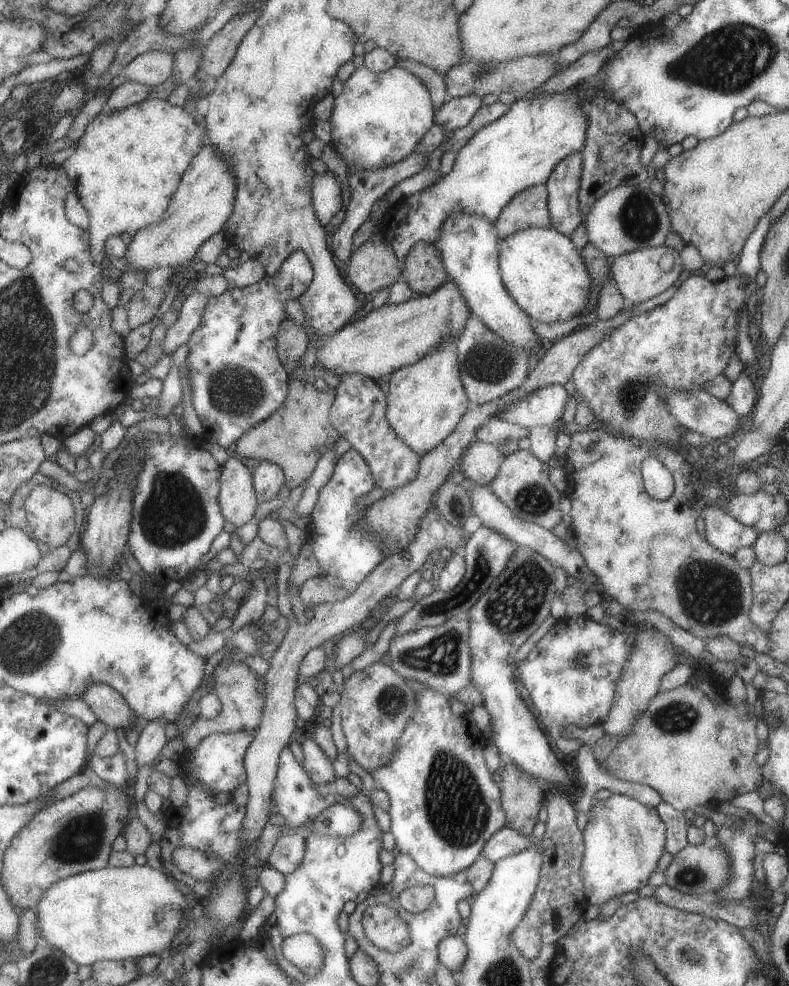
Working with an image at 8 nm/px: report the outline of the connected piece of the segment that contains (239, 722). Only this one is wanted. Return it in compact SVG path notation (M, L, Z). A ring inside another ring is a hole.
M232 648L230 655L223 659L214 670L212 687L214 694L221 703L219 714L212 719L204 719L198 716L195 722L184 732L183 740L187 750L193 750L199 741L211 733L234 733L237 731L253 731L258 727L264 707L264 696L258 691L260 682L258 675L249 668L241 659L244 654L238 649Z

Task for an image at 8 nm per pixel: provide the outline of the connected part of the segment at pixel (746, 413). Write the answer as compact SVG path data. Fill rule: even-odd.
M743 370L731 385L728 397L724 400L739 418L748 419L754 410L758 397L757 380L751 378L747 370Z

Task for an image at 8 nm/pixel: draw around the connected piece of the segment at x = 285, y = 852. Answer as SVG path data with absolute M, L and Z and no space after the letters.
M298 832L279 836L266 859L267 866L274 868L282 875L293 872L304 857L306 838L306 833L305 836L301 836Z

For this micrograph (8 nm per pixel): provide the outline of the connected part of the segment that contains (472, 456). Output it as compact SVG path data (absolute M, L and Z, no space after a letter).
M507 439L499 444L475 440L462 452L458 470L473 484L487 485L498 473L502 458L517 450L517 439Z

